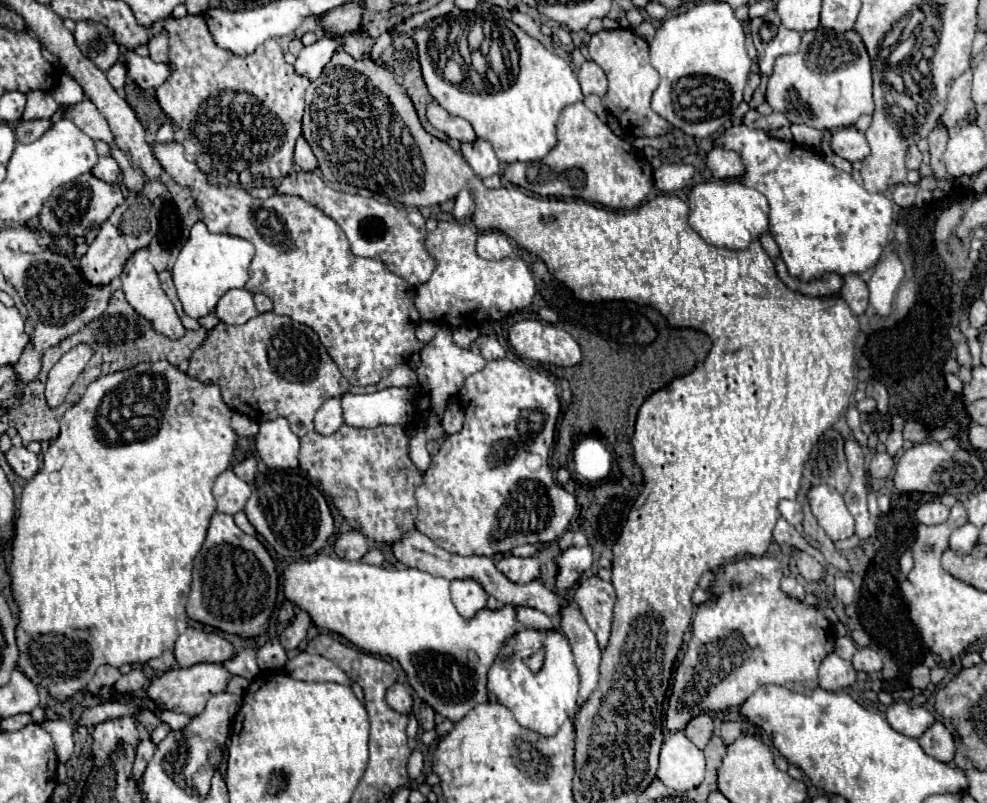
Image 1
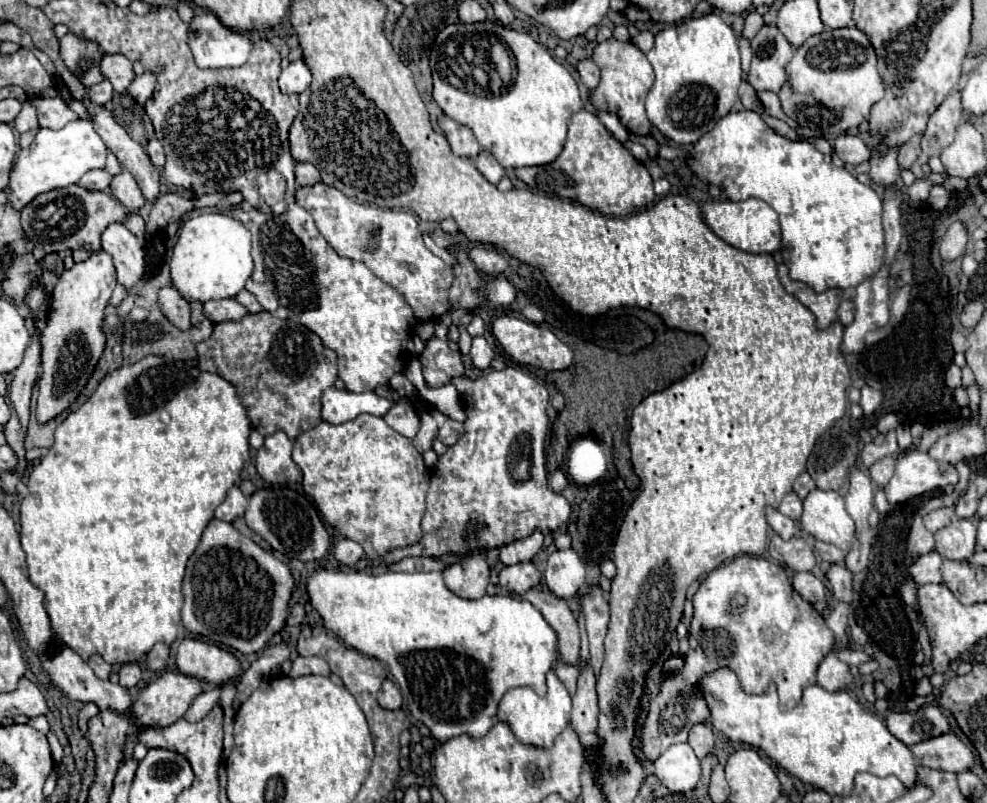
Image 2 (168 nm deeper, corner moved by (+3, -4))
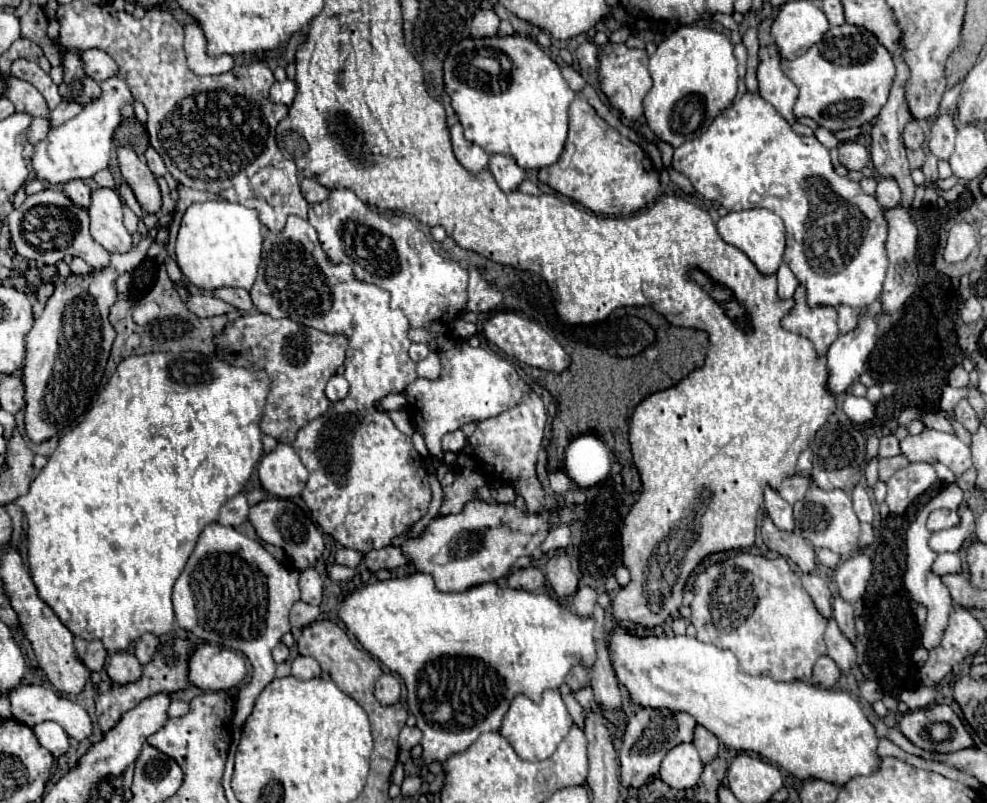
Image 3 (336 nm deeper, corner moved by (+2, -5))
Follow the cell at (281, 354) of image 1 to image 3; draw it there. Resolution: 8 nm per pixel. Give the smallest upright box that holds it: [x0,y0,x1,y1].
[216,312,348,444]

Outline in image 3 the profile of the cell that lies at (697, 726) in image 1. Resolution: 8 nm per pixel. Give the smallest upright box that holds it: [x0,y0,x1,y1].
[692,726,720,764]

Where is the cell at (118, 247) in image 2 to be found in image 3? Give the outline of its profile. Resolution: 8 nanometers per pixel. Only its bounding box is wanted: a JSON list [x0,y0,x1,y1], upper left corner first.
[88,188,132,252]

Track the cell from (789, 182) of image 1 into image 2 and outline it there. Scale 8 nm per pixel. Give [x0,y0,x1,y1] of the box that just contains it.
[687,111,883,293]

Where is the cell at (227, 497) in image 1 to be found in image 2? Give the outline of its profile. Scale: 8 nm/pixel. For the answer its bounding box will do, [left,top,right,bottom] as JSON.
[215,485,247,521]

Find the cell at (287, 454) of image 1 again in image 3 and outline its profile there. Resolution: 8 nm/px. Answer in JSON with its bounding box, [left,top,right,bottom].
[258,444,308,498]

